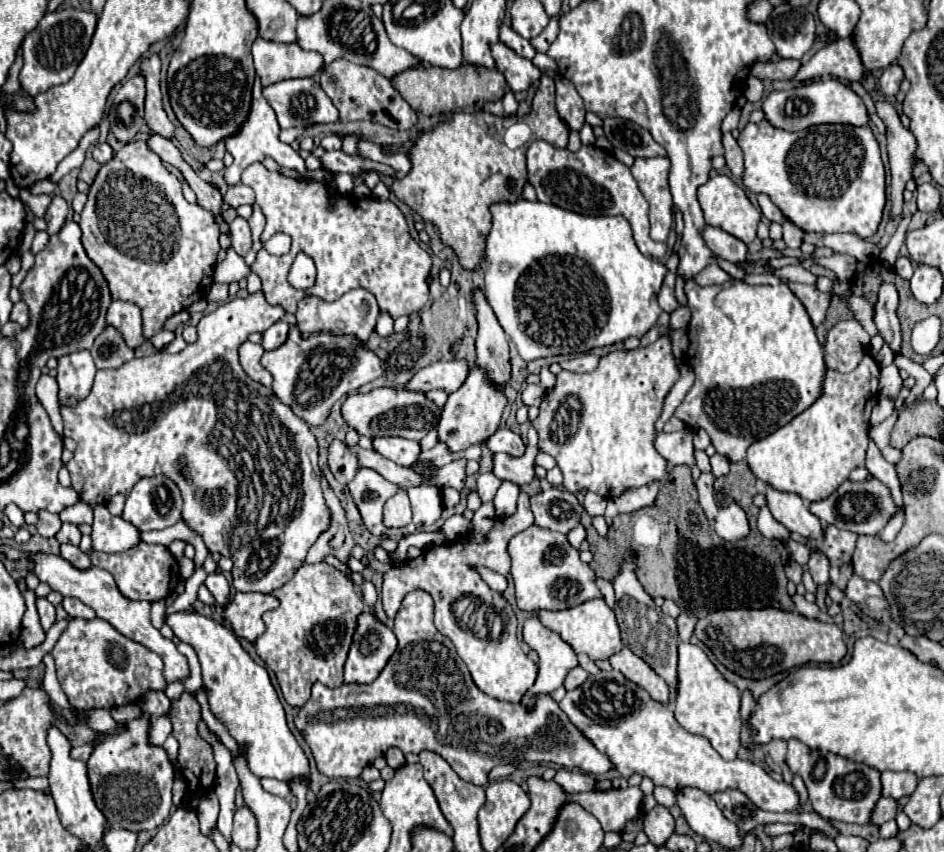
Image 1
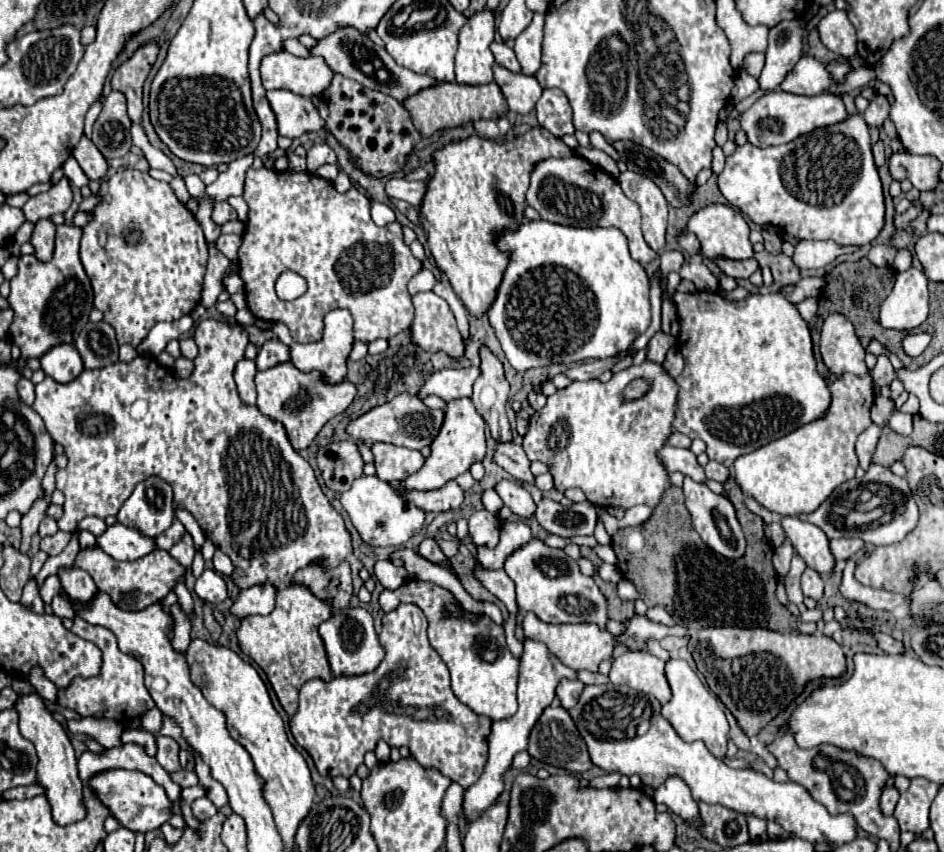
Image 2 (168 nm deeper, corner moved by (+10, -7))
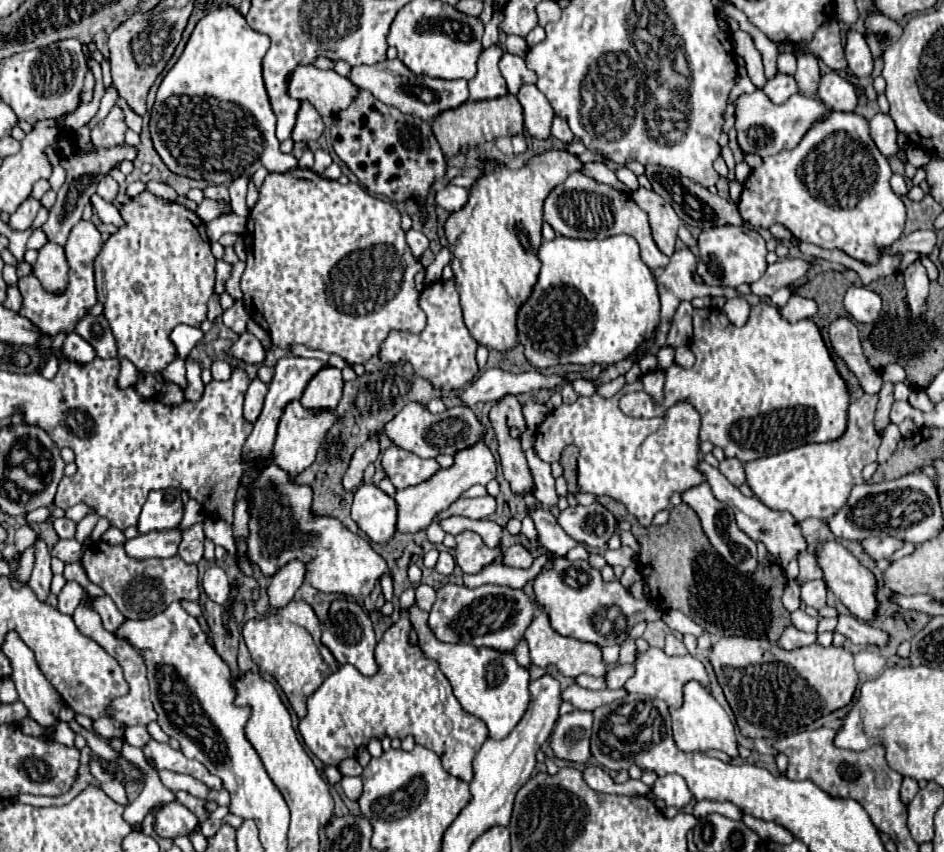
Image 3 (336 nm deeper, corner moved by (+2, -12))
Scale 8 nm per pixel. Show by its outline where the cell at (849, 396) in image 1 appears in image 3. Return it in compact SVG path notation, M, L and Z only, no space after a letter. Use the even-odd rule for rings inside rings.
M863 394L859 400L851 402L847 410L845 434L837 440L823 444L803 444L775 456L747 462L745 474L753 494L769 508L791 512L797 522L807 518L831 518L845 504L851 488L865 482L861 476L863 466L875 462L877 458L877 448L881 444L881 434L875 428L877 400L877 394Z

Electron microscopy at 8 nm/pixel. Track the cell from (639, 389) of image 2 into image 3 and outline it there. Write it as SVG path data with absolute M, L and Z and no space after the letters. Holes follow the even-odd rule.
M759 302L751 308L749 320L741 328L733 326L729 318L715 306L695 308L693 328L695 328L695 334L691 338L691 350L695 354L693 368L683 370L681 366L671 366L665 372L665 388L661 402L655 402L651 394L643 390L625 394L619 400L619 408L623 410L623 414L653 418L661 416L671 404L687 400L701 414L699 440L707 440L713 446L723 448L725 458L737 458L741 462L773 456L781 450L791 450L807 442L829 442L845 432L847 404L849 404L847 384L837 374L835 362L831 360L829 350L813 320L799 320L793 324L779 314L777 306Z

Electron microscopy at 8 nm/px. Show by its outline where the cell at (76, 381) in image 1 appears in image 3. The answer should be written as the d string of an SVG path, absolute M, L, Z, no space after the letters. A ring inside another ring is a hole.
M75 332L65 338L61 352L65 352L65 360L73 360L75 364L89 364L95 360L95 350Z

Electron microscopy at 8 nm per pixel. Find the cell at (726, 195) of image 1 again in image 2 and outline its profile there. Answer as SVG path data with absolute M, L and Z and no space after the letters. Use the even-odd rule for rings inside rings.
M707 205L699 209L687 223L687 229L697 235L701 243L701 255L709 261L715 259L751 259L753 257L753 247L749 241L749 225L743 219L743 215L727 205Z

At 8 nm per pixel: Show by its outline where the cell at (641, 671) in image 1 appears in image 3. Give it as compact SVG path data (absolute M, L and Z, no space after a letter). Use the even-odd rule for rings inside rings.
M649 648L647 652L639 654L635 660L635 674L625 682L627 692L647 694L651 698L665 700L671 708L679 708L683 704L683 684L689 680L701 682L705 688L709 686L707 672L703 664L693 656L667 656L661 648Z

